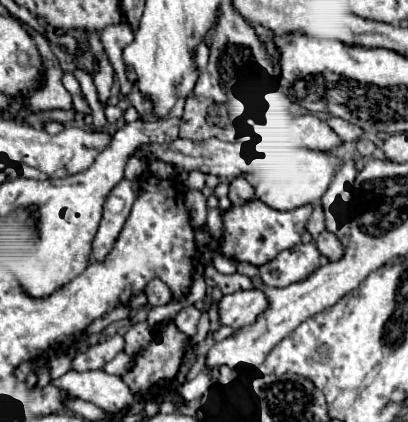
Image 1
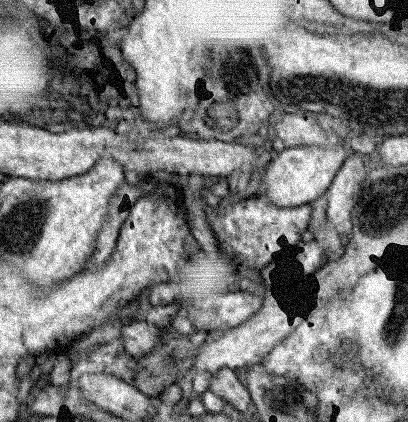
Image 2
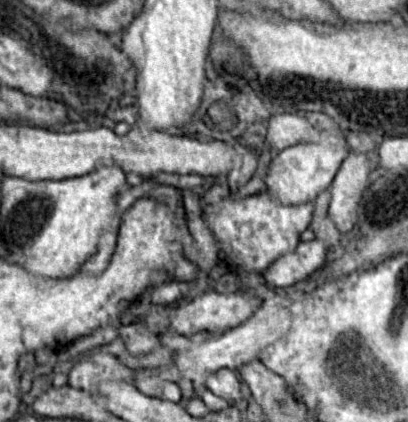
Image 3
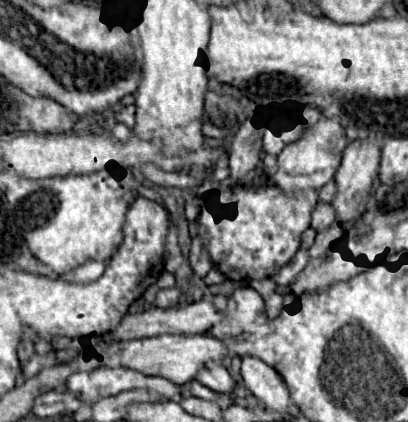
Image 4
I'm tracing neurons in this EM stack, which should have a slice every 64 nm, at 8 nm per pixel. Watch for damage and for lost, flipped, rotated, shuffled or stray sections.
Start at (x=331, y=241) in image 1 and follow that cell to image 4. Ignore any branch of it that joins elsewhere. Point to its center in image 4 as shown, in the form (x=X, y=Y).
(x=323, y=215)

